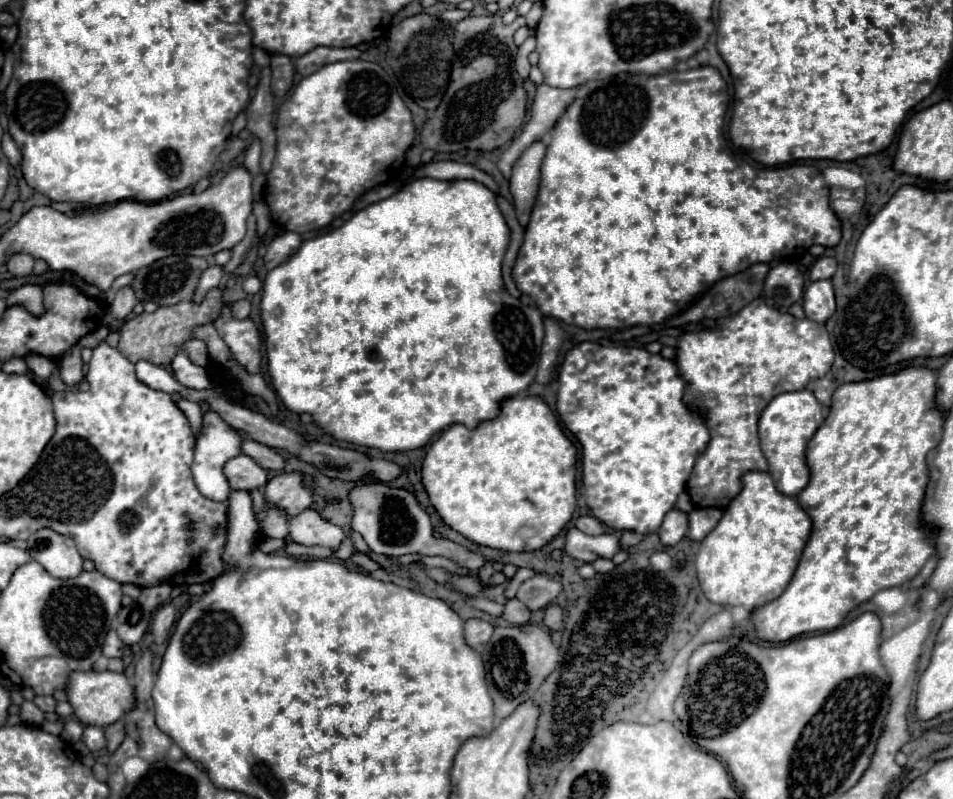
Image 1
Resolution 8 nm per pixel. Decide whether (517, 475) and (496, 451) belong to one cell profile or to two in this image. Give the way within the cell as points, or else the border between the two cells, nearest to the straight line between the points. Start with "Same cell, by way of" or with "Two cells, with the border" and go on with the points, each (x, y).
Same cell, by way of (510, 461)

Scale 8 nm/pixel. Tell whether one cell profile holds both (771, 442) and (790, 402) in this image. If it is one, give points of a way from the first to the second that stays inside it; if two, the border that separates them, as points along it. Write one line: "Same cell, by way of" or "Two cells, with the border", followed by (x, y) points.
Same cell, by way of (762, 433), (765, 417)

